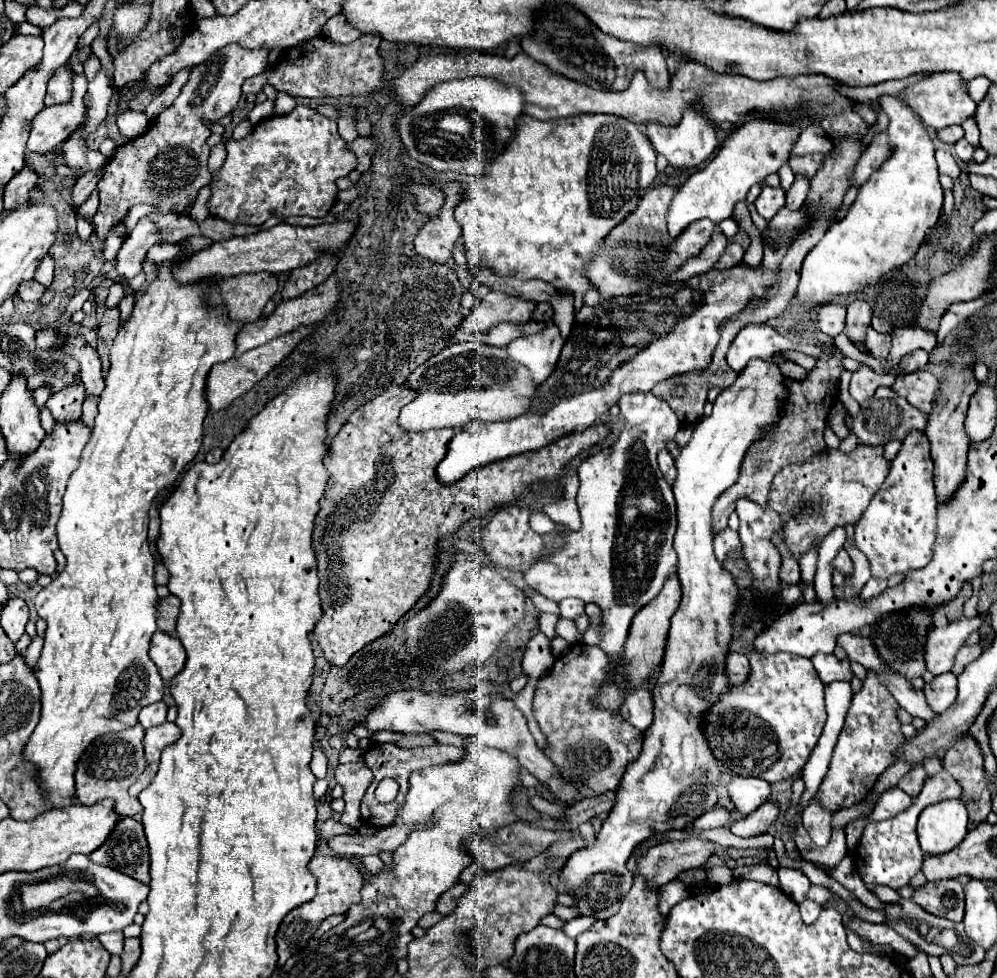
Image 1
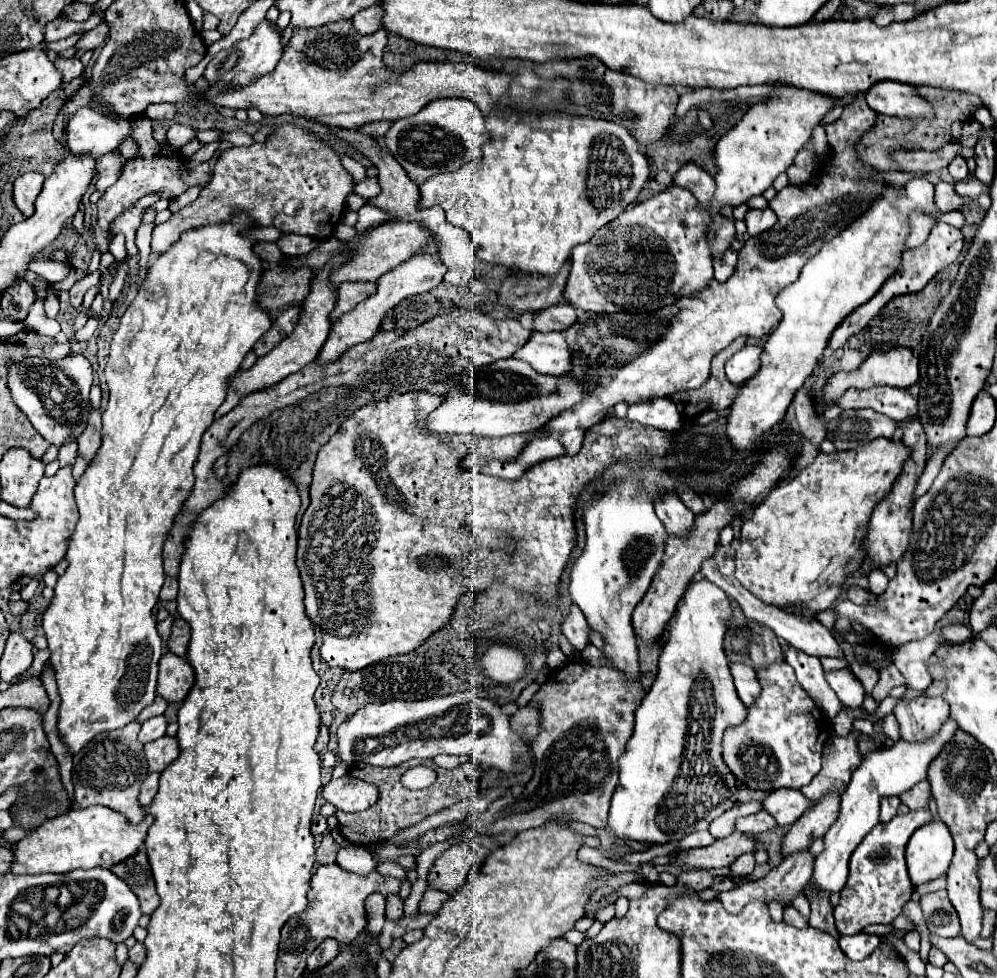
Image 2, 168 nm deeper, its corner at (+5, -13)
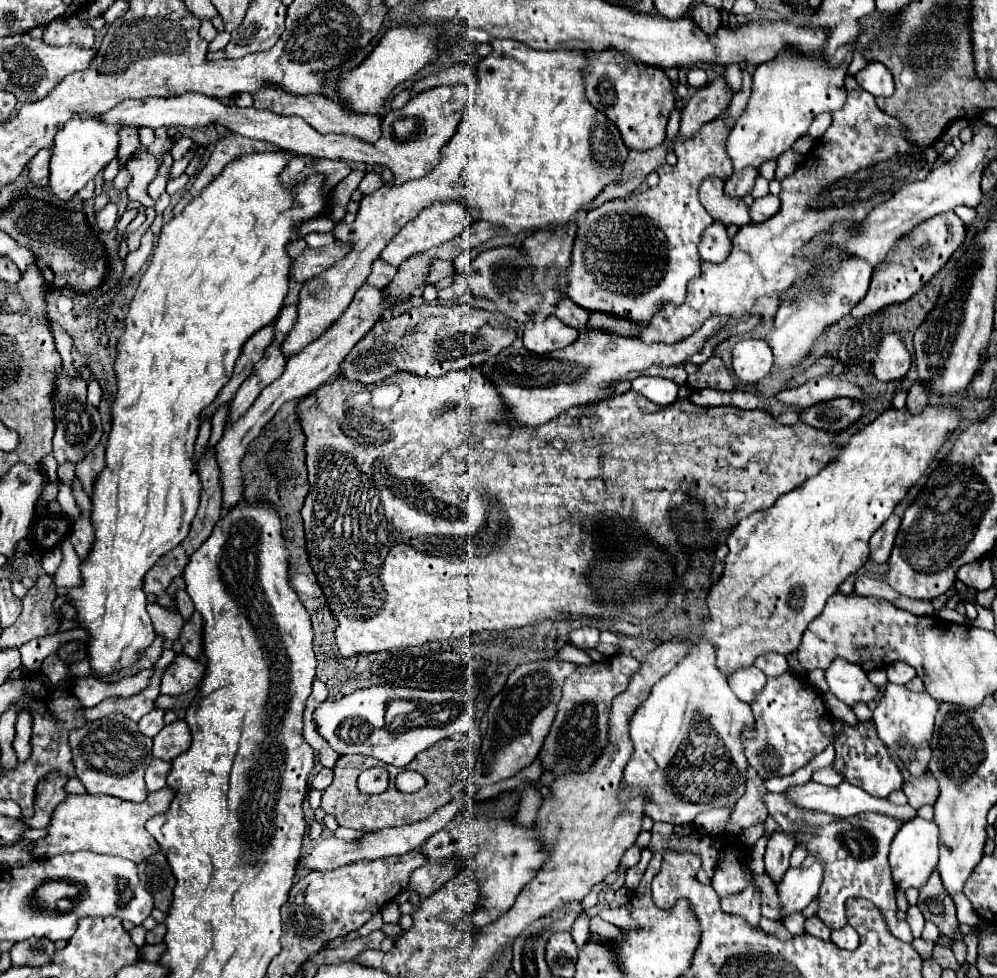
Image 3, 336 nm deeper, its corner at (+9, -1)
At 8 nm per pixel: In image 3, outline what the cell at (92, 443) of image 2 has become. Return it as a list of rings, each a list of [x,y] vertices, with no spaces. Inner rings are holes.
[[[99,442],[91,452],[85,454],[83,460],[77,462],[77,476],[79,480],[83,482],[83,488],[87,494],[91,494],[91,482],[95,480],[95,474],[103,468],[103,450],[105,450],[105,444]]]

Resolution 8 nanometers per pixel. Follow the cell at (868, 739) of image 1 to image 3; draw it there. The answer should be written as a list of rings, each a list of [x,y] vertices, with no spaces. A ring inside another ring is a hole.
[[[775,830],[767,842],[767,852],[765,852],[765,872],[779,882],[779,878],[787,872],[789,868],[789,856],[797,846],[797,838],[791,832]]]

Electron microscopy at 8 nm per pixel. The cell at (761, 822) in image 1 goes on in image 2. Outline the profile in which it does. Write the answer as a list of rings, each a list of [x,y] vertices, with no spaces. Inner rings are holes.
[[[743,854],[735,860],[735,864],[729,866],[731,870],[731,880],[733,884],[737,886],[737,880],[743,878],[743,876],[749,876],[753,872],[753,866],[755,866],[755,860],[753,860],[753,854]]]

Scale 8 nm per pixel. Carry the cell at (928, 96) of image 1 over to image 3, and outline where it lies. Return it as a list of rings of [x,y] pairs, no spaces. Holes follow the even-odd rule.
[[[869,62],[861,72],[855,74],[857,84],[873,96],[893,96],[893,76],[881,62]]]

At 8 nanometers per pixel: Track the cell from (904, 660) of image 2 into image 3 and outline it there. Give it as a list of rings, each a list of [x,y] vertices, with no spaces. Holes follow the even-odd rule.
[[[891,662],[887,666],[887,678],[893,684],[907,684],[915,678],[915,668],[907,662]]]

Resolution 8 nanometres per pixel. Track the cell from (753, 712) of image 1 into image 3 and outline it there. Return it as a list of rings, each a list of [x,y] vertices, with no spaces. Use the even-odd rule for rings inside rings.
[[[791,670],[781,676],[767,676],[767,684],[751,704],[755,714],[753,728],[745,728],[741,744],[749,766],[761,776],[789,776],[807,766],[811,758],[821,754],[833,736],[833,726],[823,700],[823,694],[815,692],[805,680]]]

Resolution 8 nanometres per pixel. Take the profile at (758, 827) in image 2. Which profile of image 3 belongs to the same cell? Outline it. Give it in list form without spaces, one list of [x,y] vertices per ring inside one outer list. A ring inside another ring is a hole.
[[[767,792],[763,796],[763,804],[783,830],[795,830],[795,834],[799,834],[799,842],[807,844],[811,854],[819,854],[819,858],[827,860],[827,874],[819,890],[821,906],[817,910],[817,916],[831,930],[843,928],[847,924],[845,900],[865,898],[865,900],[871,900],[881,910],[893,936],[897,936],[903,942],[913,942],[907,922],[901,922],[895,918],[897,886],[893,882],[891,866],[889,866],[891,840],[903,826],[899,818],[891,818],[887,814],[877,814],[877,812],[865,812],[849,818],[837,818],[831,814],[813,814],[791,806],[791,802],[783,798],[783,794],[773,794],[773,792]]]

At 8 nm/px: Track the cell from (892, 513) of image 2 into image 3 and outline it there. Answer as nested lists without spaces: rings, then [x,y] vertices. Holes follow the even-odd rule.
[[[919,384],[911,386],[911,390],[909,390],[909,394],[907,394],[907,410],[909,410],[911,414],[919,414],[919,412],[923,412],[923,408],[927,406],[927,402],[929,402],[927,390],[923,390],[923,386],[919,386]]]

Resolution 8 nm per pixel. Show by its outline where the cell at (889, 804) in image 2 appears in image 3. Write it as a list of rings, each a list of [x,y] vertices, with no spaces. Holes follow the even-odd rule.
[[[859,722],[859,726],[845,726],[845,730],[839,734],[835,740],[835,762],[833,766],[847,776],[847,782],[853,786],[863,788],[865,792],[877,796],[877,798],[887,798],[893,790],[899,790],[903,786],[903,776],[895,762],[891,760],[885,744],[877,738],[875,728],[871,722]]]

